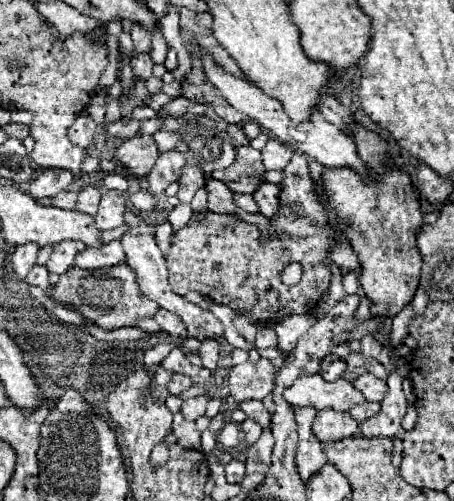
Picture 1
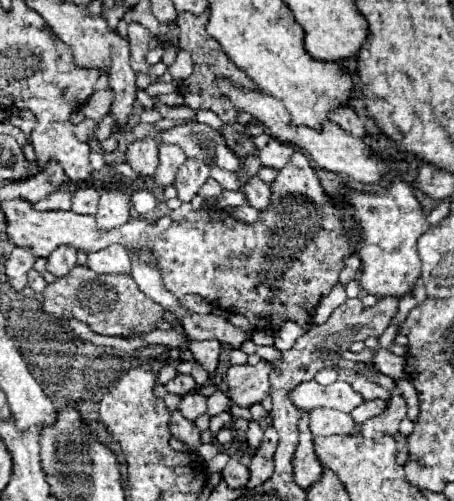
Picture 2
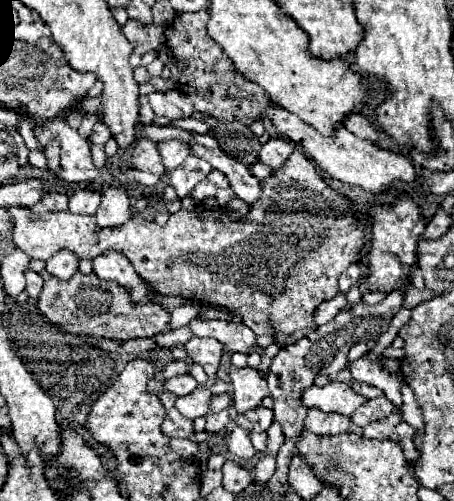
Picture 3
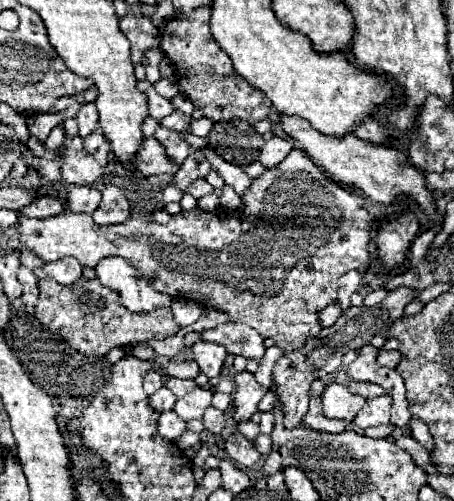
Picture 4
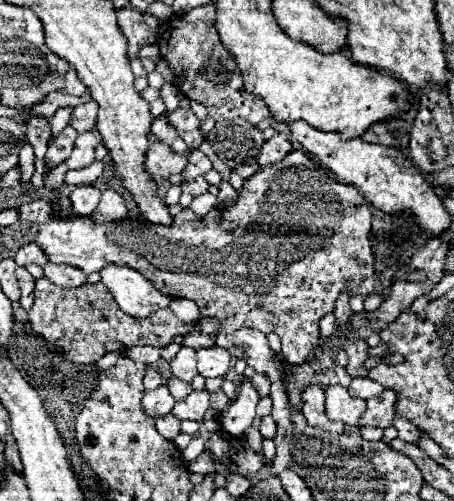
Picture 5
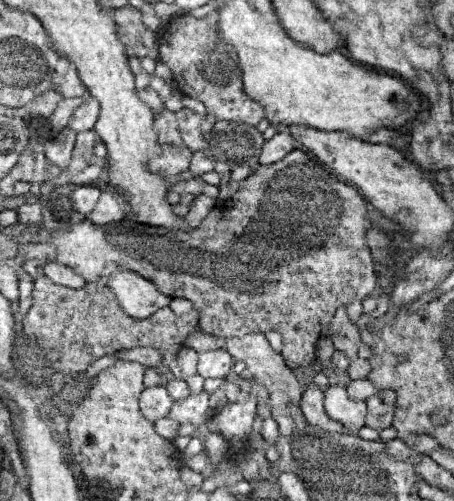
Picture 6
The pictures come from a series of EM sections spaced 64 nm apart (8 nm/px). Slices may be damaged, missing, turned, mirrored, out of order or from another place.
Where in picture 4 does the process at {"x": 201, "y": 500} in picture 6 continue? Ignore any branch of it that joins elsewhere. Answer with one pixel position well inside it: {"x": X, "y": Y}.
{"x": 210, "y": 483}

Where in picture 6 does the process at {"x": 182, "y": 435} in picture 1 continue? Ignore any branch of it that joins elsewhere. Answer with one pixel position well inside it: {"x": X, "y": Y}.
{"x": 166, "y": 428}

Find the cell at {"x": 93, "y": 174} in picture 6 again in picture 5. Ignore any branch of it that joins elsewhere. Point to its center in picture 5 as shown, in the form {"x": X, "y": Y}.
{"x": 89, "y": 175}

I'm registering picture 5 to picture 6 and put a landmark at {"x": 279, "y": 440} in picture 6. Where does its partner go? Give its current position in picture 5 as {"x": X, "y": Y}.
{"x": 279, "y": 440}

